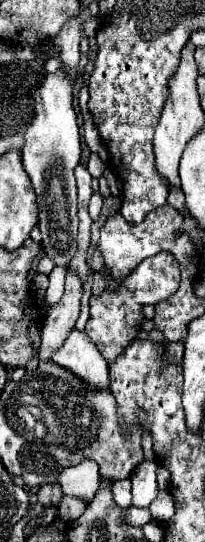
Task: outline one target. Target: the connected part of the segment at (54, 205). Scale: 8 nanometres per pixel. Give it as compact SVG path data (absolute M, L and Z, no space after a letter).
M60 66L54 74L46 74L44 80L32 94L34 100L34 118L24 132L22 160L24 170L32 180L38 202L38 228L42 232L42 248L56 266L68 266L70 258L76 252L76 178L74 168L80 164L80 130L76 114L72 108L72 88L74 80L66 74L66 68Z

